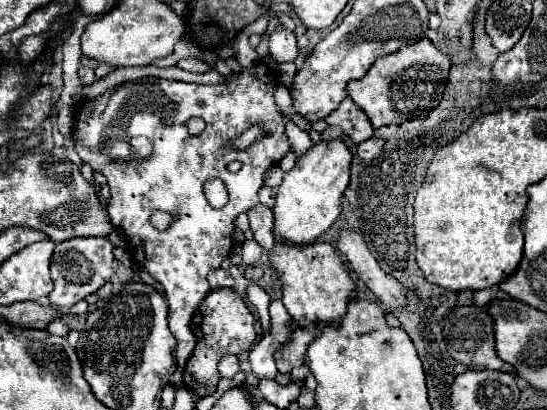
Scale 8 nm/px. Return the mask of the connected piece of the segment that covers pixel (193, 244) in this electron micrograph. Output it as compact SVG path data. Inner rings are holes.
M242 69L242 73L238 73L238 75L234 75L234 77L228 77L228 83L226 85L196 85L196 83L182 83L182 81L166 81L166 79L142 79L142 81L138 81L138 83L126 83L126 87L132 87L132 91L128 93L128 89L116 89L116 93L114 95L100 95L100 97L96 97L96 99L92 99L92 101L84 101L82 103L82 109L78 109L76 113L74 113L74 129L72 129L72 137L74 137L74 145L76 145L76 151L78 151L78 155L84 159L84 163L88 163L94 171L100 171L106 179L108 179L108 187L110 187L110 201L108 201L108 215L110 215L110 219L112 219L112 225L116 227L116 229L122 229L126 235L130 235L130 251L132 251L132 255L134 255L134 259L140 263L140 265L144 265L148 271L150 271L150 275L158 281L158 283L162 283L162 287L164 287L164 295L166 295L166 299L168 299L168 305L170 305L170 331L172 331L172 335L176 337L176 341L178 341L178 347L176 347L176 359L178 359L178 366L184 368L186 366L186 361L188 361L188 357L192 355L192 351L194 351L194 347L196 347L196 337L194 337L194 333L192 333L192 329L190 329L190 321L192 321L192 315L194 315L194 311L198 309L198 305L202 303L202 299L208 295L208 291L210 291L210 285L208 285L208 281L206 281L206 275L208 275L208 271L212 271L212 269L218 269L220 267L220 263L222 263L222 259L226 259L228 257L228 253L230 253L230 249L232 249L232 229L234 229L234 219L240 215L240 213L248 213L256 203L258 203L258 189L262 187L262 181L264 181L264 173L272 167L272 165L278 165L280 163L280 159L288 153L288 149L290 149L290 143L288 143L288 137L286 137L286 133L284 133L284 119L282 119L282 113L280 113L280 109L278 109L278 105L274 103L274 89L270 89L270 85L266 85L266 81L264 79L258 79L256 75L254 75L254 69ZM192 117L202 117L204 121L206 121L206 129L204 129L204 133L202 135L198 135L198 137L192 137L190 133L188 133L188 127L186 127L186 121L188 119L192 119ZM254 123L262 123L264 127L268 127L272 133L266 137L266 139L262 139L262 141L258 141L256 145L252 145L250 149L246 149L246 151L236 151L236 149L232 149L230 147L230 141L234 139L234 137L238 137L242 131L246 131L250 125L254 125ZM88 127L98 127L100 131L98 131L98 141L90 141L88 139ZM232 161L240 161L242 163L242 169L238 171L238 173L232 173L232 171L228 171L228 163L232 163ZM210 177L220 177L222 181L224 181L224 185L228 187L228 195L230 195L230 201L218 211L218 209L214 209L214 207L210 207L210 203L208 203L208 199L204 197L204 193L202 193L202 185L206 183L206 179L210 179ZM154 209L162 209L162 211L168 211L170 215L174 215L174 223L166 229L166 231L156 231L154 227L152 227L152 223L150 223L150 215L152 215L152 211Z

